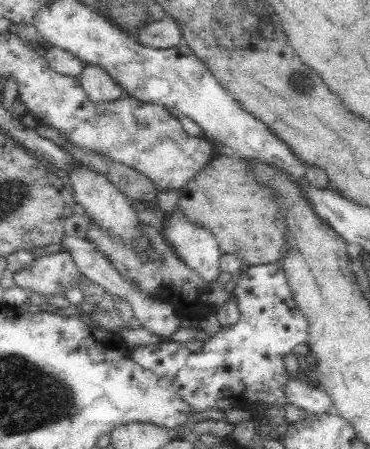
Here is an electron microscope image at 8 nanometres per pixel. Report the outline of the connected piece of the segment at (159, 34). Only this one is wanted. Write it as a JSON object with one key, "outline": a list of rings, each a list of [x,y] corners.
{"outline":[[[169,17],[151,21],[136,33],[134,40],[155,49],[177,46],[183,42],[178,23]]]}

